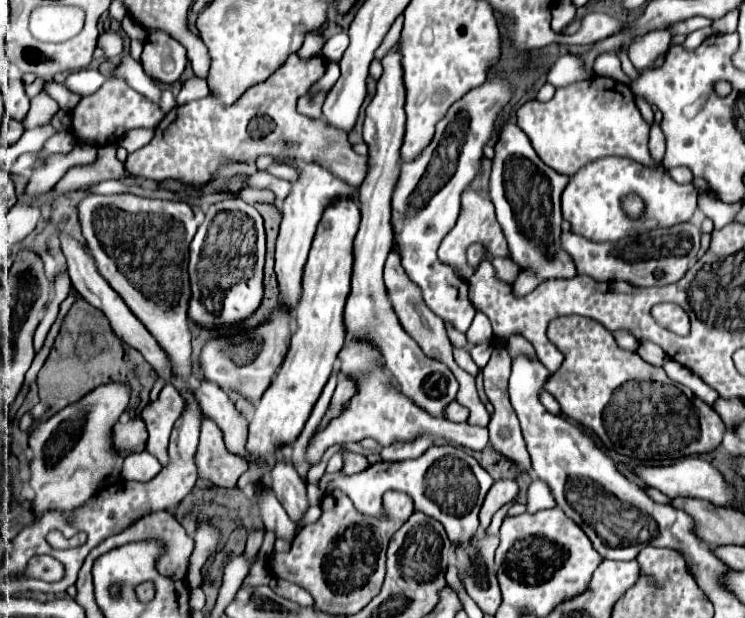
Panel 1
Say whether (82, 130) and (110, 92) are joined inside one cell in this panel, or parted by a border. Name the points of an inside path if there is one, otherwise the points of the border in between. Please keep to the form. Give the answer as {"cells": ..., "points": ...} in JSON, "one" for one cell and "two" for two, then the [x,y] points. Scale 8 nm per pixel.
{"cells":"one","points":[[94,114]]}

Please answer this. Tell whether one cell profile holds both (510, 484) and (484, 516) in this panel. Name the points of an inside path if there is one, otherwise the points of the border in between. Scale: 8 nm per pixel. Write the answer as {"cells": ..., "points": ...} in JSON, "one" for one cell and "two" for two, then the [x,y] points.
{"cells":"one","points":[[492,498]]}

